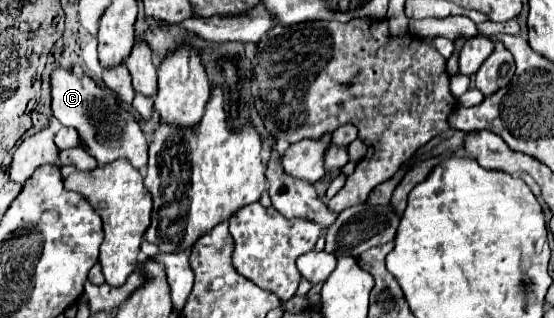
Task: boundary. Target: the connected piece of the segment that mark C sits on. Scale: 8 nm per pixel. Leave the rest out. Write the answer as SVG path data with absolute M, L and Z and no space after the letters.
M56 68L52 72L52 110L62 126L74 126L80 134L82 148L98 160L100 166L114 160L126 158L136 170L142 170L148 162L148 142L134 120L134 116L124 110L108 88L96 86L88 76L76 78L66 68Z

